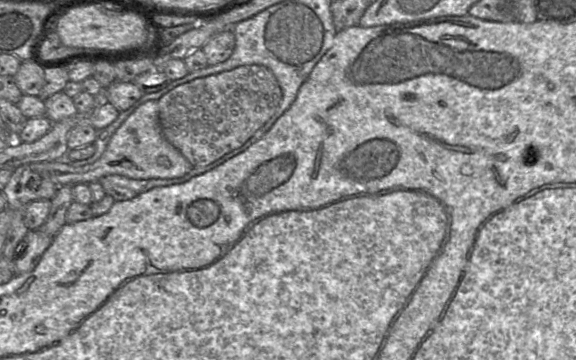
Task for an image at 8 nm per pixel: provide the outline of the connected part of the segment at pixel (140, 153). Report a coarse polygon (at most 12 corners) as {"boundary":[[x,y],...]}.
{"boundary":[[139,106],[92,164],[30,163],[57,185],[172,179],[193,166]]}

